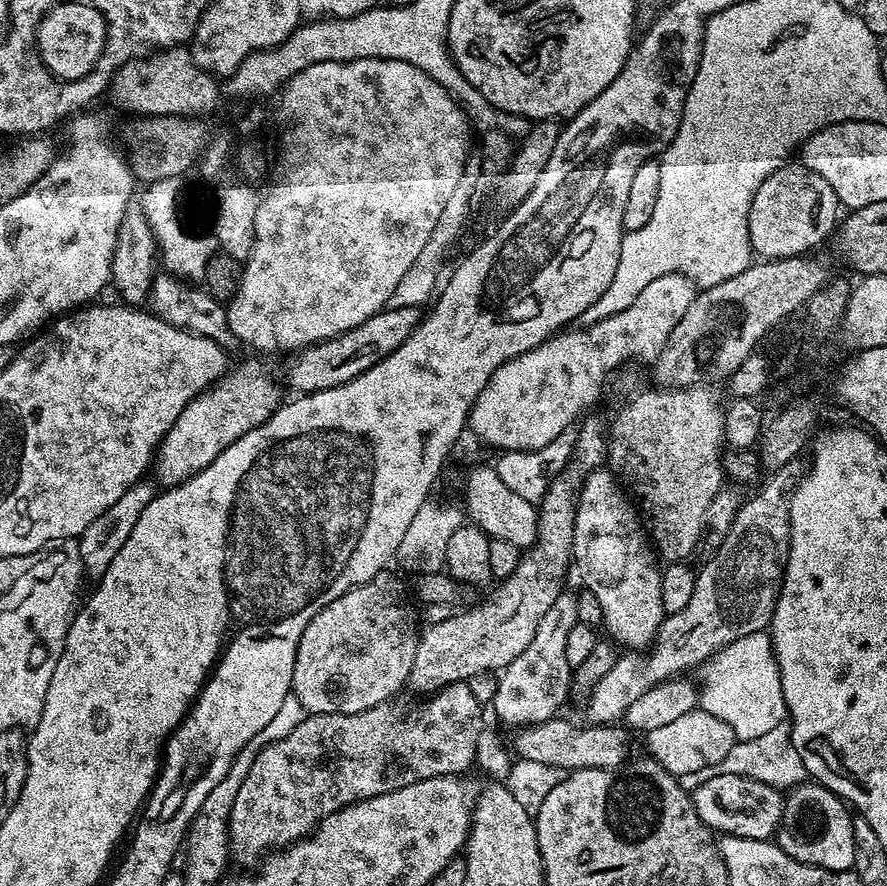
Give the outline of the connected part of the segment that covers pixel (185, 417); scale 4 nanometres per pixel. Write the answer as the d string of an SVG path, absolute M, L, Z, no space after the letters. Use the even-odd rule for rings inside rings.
M252 360L241 368L235 368L221 376L209 391L196 396L186 410L182 410L178 422L174 422L174 426L164 435L164 441L154 457L155 479L161 485L185 484L191 476L208 468L210 462L222 454L222 450L238 442L242 434L250 434L250 430L265 424L280 407L280 388L268 373L266 365Z

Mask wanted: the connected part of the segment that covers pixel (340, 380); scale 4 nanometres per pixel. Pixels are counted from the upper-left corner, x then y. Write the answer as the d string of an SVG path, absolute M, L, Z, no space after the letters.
M417 308L390 309L374 314L357 328L336 336L333 340L322 340L319 344L311 345L295 357L296 361L288 368L288 384L293 393L307 394L330 390L334 386L342 386L354 378L358 378L366 370L378 366L382 358L394 354L410 338L411 334L422 319L422 312Z

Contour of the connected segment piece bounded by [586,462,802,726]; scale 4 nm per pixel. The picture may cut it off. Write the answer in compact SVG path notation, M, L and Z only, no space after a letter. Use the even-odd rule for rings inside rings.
M791 462L786 465L779 472L769 475L767 477L768 484L764 484L752 497L745 499L741 503L738 514L736 515L736 520L730 526L730 534L726 534L726 538L722 542L722 546L717 550L712 556L707 557L703 562L704 566L700 566L696 574L696 585L694 586L694 594L690 598L690 603L686 605L682 610L677 612L669 612L664 617L664 621L660 623L660 629L656 635L656 641L652 644L652 647L647 649L643 654L624 654L617 659L614 667L607 672L606 675L602 678L602 682L598 682L594 686L592 695L587 697L586 704L588 704L588 716L593 725L596 726L612 726L617 723L623 717L624 712L628 707L637 701L638 698L642 698L642 694L646 694L646 690L650 690L655 684L663 684L665 680L669 678L679 677L681 674L687 673L684 672L687 668L695 669L697 666L703 665L704 661L708 657L714 655L716 651L720 648L726 647L730 642L734 642L738 638L743 636L749 636L755 632L765 631L771 625L772 615L776 609L776 603L778 602L778 594L780 593L780 588L784 584L784 567L788 561L788 543L790 542L790 518L788 517L788 502L790 499L790 493L793 488L796 487L801 475L802 468L799 468L799 463Z

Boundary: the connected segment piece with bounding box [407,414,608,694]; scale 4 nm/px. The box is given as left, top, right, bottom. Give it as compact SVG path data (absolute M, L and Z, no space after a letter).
M585 415L575 429L576 445L572 448L572 459L566 474L557 476L546 490L543 499L538 502L536 540L532 547L521 555L514 574L510 574L510 578L499 581L495 585L496 589L481 604L468 608L465 612L458 613L457 616L448 616L445 620L440 620L437 624L432 624L428 629L420 632L420 640L414 650L414 666L410 666L408 675L407 687L409 689L413 688L416 692L431 694L451 684L463 684L472 676L499 673L510 662L514 662L514 658L518 658L518 654L522 654L526 646L530 646L530 641L534 639L534 630L538 630L538 622L542 622L546 610L550 610L555 600L566 591L564 579L568 576L568 564L570 568L573 563L572 543L574 542L574 522L578 499L578 488L577 485L572 485L572 480L578 479L579 481L580 472L584 472L583 474L595 472L608 459L606 420L592 415Z

